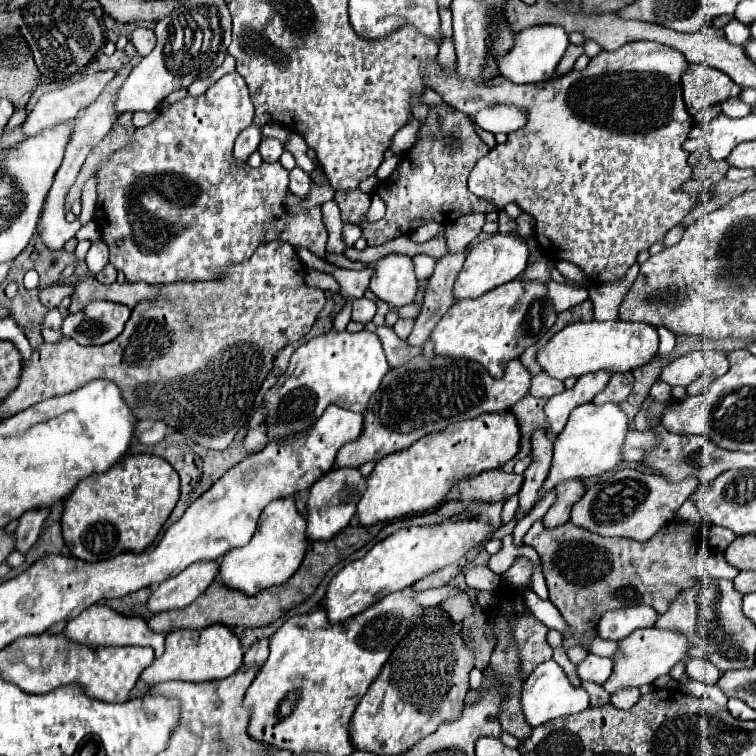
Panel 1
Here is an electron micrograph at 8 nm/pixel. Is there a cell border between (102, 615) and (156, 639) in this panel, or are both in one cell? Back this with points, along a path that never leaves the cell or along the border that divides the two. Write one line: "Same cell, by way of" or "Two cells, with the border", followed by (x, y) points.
Same cell, by way of (125, 623), (145, 641)

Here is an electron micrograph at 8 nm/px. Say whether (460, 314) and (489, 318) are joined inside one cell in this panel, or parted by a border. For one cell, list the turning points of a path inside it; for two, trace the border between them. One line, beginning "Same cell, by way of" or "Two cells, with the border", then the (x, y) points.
Same cell, by way of (475, 322)

